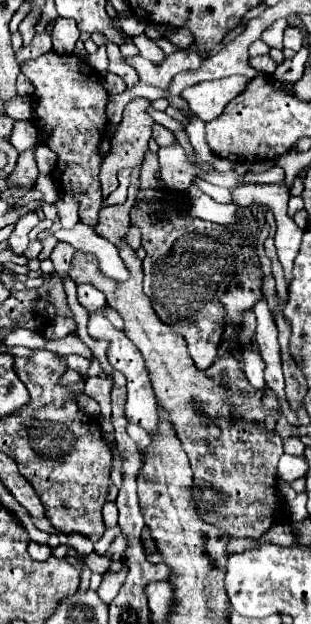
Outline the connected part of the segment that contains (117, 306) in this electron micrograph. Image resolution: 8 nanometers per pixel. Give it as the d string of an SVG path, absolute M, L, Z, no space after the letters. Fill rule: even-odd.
M137 97L125 107L123 121L111 139L111 151L105 157L101 165L101 173L99 173L101 193L103 193L103 199L107 199L109 193L117 189L117 173L121 169L131 169L131 187L129 187L127 201L123 205L103 207L99 211L99 221L95 225L95 233L107 237L119 249L119 255L123 255L123 263L129 269L131 277L127 281L117 281L103 275L99 271L99 265L95 263L95 257L85 255L83 251L73 253L69 277L77 285L89 283L95 289L99 289L107 297L107 303L123 317L125 321L123 333L135 343L135 347L141 351L145 359L155 397L161 403L161 407L169 411L169 417L183 445L183 451L187 453L191 461L193 481L197 483L197 487L211 487L223 497L223 503L213 507L205 505L203 501L197 503L201 519L205 523L219 527L229 537L259 539L273 525L283 523L283 517L285 517L285 501L277 491L277 461L283 455L283 439L277 431L267 429L267 419L271 419L277 425L281 417L279 413L265 409L263 405L265 389L255 389L247 381L239 363L233 357L229 357L227 351L221 351L217 363L213 363L213 367L205 371L197 371L193 367L193 361L189 359L189 353L185 351L185 341L173 335L173 331L169 331L169 327L165 327L161 319L157 319L149 303L149 297L143 293L143 287L141 287L141 281L143 281L141 259L123 241L131 223L129 211L133 209L137 191L139 191L141 163L147 155L147 149L149 149L147 143L151 139L153 119L145 113L145 107L149 105L151 105L149 101ZM221 379L229 383L229 391L221 391ZM193 401L201 403L201 409L195 409ZM229 403L235 403L237 411L241 411L241 423L229 423ZM203 413L209 419L213 419L213 423L221 429L219 437L209 435L207 427L201 421Z

